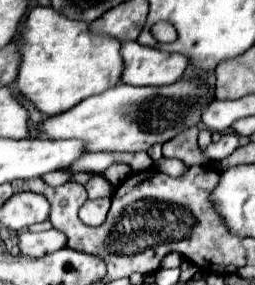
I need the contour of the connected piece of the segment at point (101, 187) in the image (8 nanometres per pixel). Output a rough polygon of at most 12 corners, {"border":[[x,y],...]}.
{"border":[[94,176],[86,184],[88,198],[110,196],[106,180]]}

